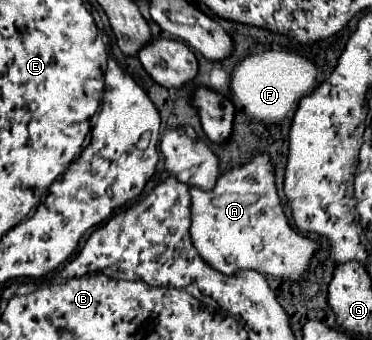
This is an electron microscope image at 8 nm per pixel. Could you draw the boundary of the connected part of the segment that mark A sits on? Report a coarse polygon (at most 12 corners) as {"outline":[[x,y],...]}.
{"outline":[[267,155],[191,187],[191,239],[221,273],[299,279]]}

